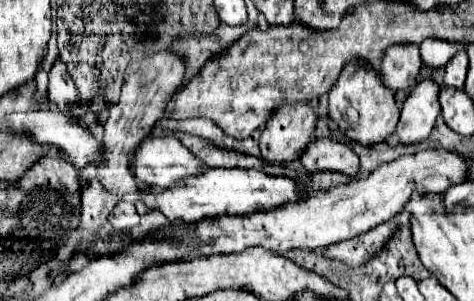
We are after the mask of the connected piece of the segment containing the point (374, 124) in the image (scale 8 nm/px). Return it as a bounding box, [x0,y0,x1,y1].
[329,61,399,145]

